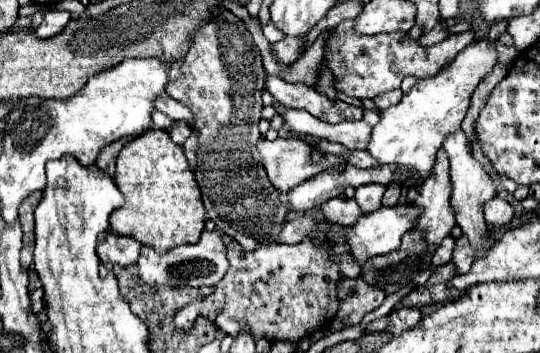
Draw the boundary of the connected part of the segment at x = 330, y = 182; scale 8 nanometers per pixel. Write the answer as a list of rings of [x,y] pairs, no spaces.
[[[347,164],[345,170],[329,170],[321,172],[297,188],[291,188],[287,192],[289,206],[293,210],[307,212],[315,206],[321,206],[325,200],[339,196],[347,186],[359,188],[365,184],[389,184],[393,178],[393,168],[389,166],[377,166],[377,168],[355,168],[353,164]]]

